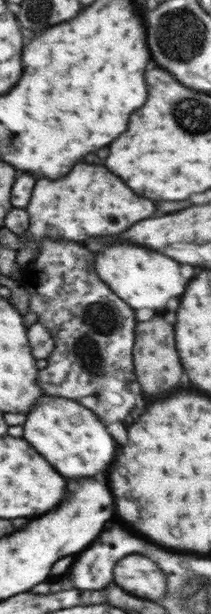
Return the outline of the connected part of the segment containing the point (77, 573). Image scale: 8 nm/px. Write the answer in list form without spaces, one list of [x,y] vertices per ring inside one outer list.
[[[113,525],[111,529],[103,531],[103,537],[99,537],[99,541],[95,541],[95,545],[91,545],[91,549],[85,549],[83,553],[74,556],[75,563],[67,570],[67,573],[71,575],[72,588],[79,591],[104,589],[105,585],[109,585],[114,581],[115,561],[119,561],[121,557],[131,555],[131,553],[143,553],[145,555],[145,551],[147,551],[145,541],[135,539],[125,529]]]

